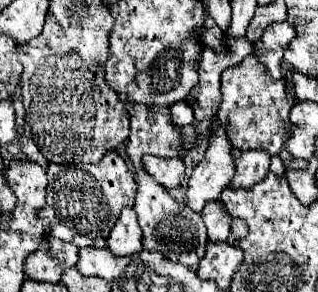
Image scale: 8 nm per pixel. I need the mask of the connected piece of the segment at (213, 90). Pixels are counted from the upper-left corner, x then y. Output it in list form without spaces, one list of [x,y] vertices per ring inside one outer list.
[[[242,37],[242,41],[238,39],[232,41],[230,51],[226,53],[218,53],[210,47],[202,49],[202,57],[198,63],[198,85],[194,85],[194,89],[186,97],[186,103],[190,103],[196,121],[212,119],[218,113],[222,101],[220,93],[222,71],[226,67],[238,65],[250,53],[252,53],[252,43],[246,37]]]

